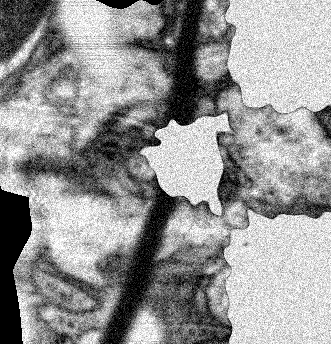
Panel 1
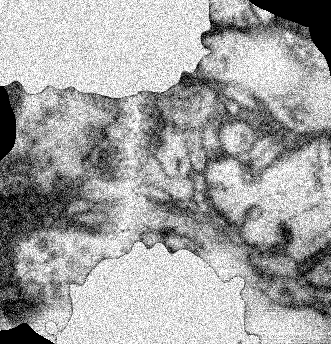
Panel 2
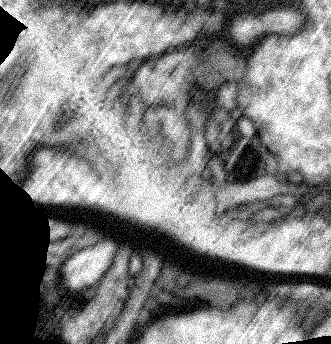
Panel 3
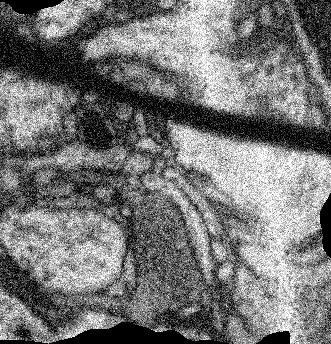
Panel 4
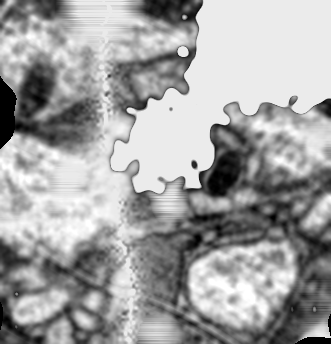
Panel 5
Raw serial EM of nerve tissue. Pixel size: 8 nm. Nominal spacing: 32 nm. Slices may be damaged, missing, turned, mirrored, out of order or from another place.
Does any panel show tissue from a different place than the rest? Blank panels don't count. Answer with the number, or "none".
none

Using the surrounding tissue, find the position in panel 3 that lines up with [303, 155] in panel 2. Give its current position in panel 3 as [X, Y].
[68, 170]

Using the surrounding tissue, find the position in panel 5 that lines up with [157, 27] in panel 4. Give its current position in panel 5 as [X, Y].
[143, 28]

